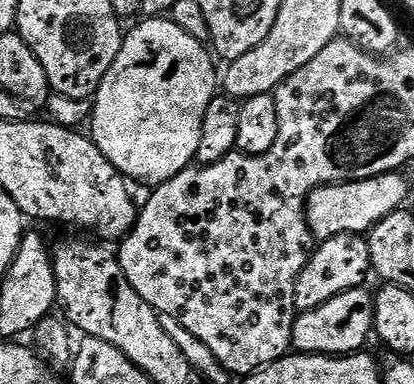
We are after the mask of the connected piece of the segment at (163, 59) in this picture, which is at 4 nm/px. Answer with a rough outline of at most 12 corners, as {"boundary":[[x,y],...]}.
{"boundary":[[169,17],[132,27],[89,137],[154,189],[195,163],[216,60]]}

